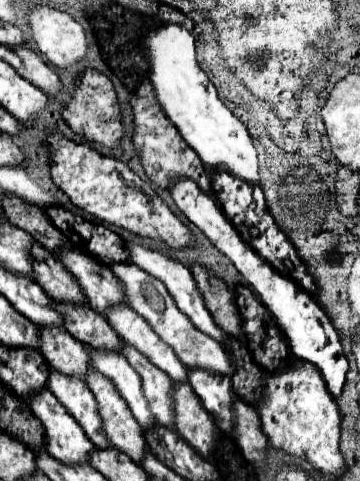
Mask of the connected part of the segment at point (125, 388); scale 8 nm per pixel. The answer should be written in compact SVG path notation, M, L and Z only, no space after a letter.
M89 348L89 364L97 372L101 372L109 380L113 380L117 392L127 402L135 420L141 424L141 428L145 428L145 430L151 428L155 420L149 412L149 406L145 404L145 396L141 392L141 380L137 376L137 372L129 366L125 356L117 354L117 352L101 352L101 350Z

